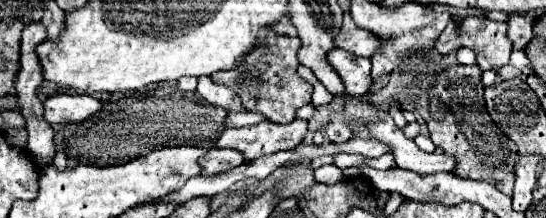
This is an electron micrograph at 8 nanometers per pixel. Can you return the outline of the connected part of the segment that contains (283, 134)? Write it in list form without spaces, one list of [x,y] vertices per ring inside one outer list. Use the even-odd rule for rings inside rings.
[[[296,118],[290,124],[270,124],[260,122],[244,128],[228,128],[216,142],[214,148],[232,148],[254,160],[258,156],[274,154],[280,150],[290,150],[304,140],[308,122]]]

